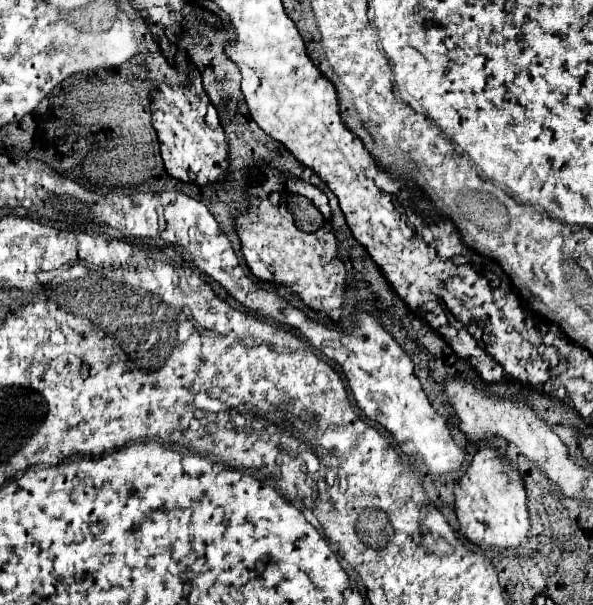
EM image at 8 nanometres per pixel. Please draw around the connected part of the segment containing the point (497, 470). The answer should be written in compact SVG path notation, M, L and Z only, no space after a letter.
M480 448L466 474L454 488L456 494L456 516L464 536L482 548L518 550L528 538L528 506L522 480L514 466L510 466L494 448Z

